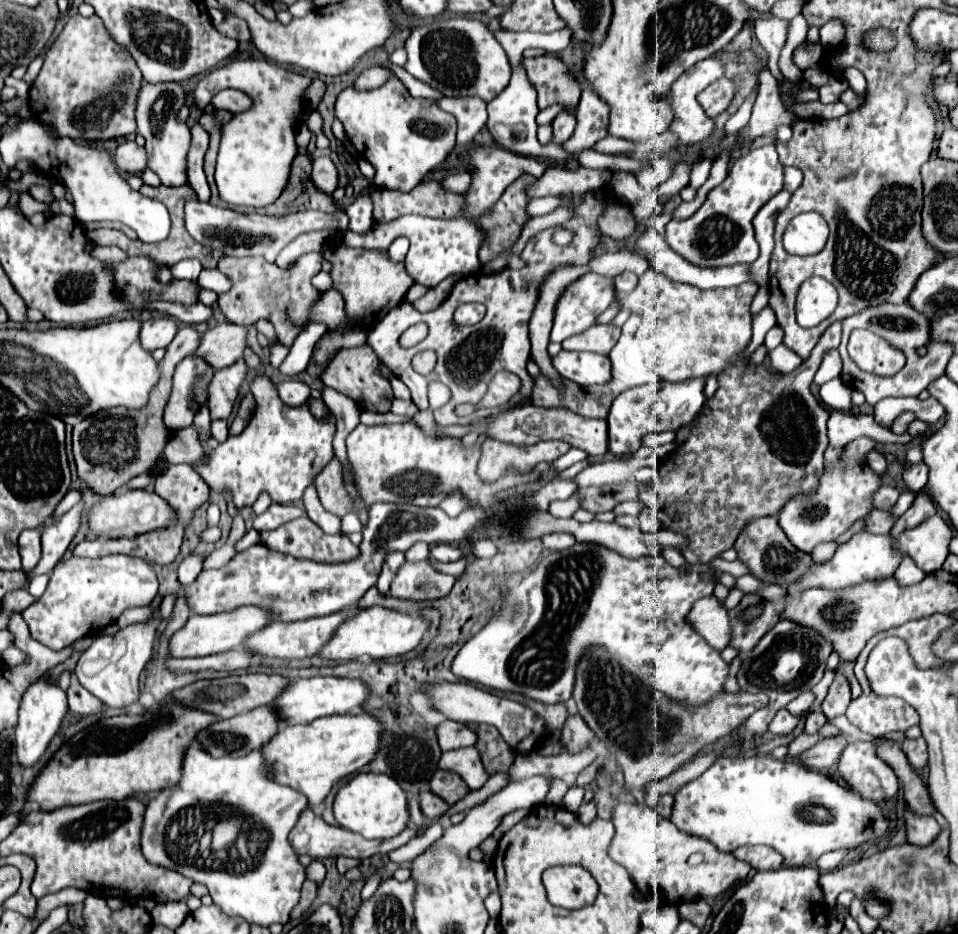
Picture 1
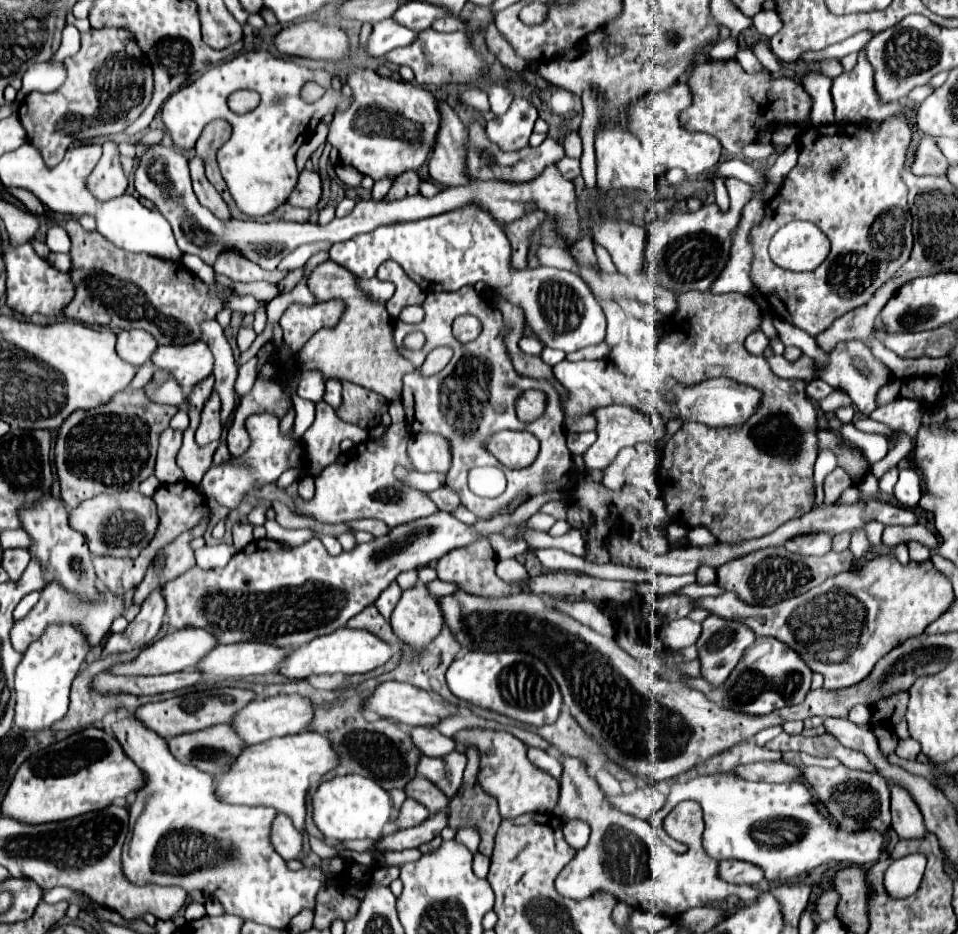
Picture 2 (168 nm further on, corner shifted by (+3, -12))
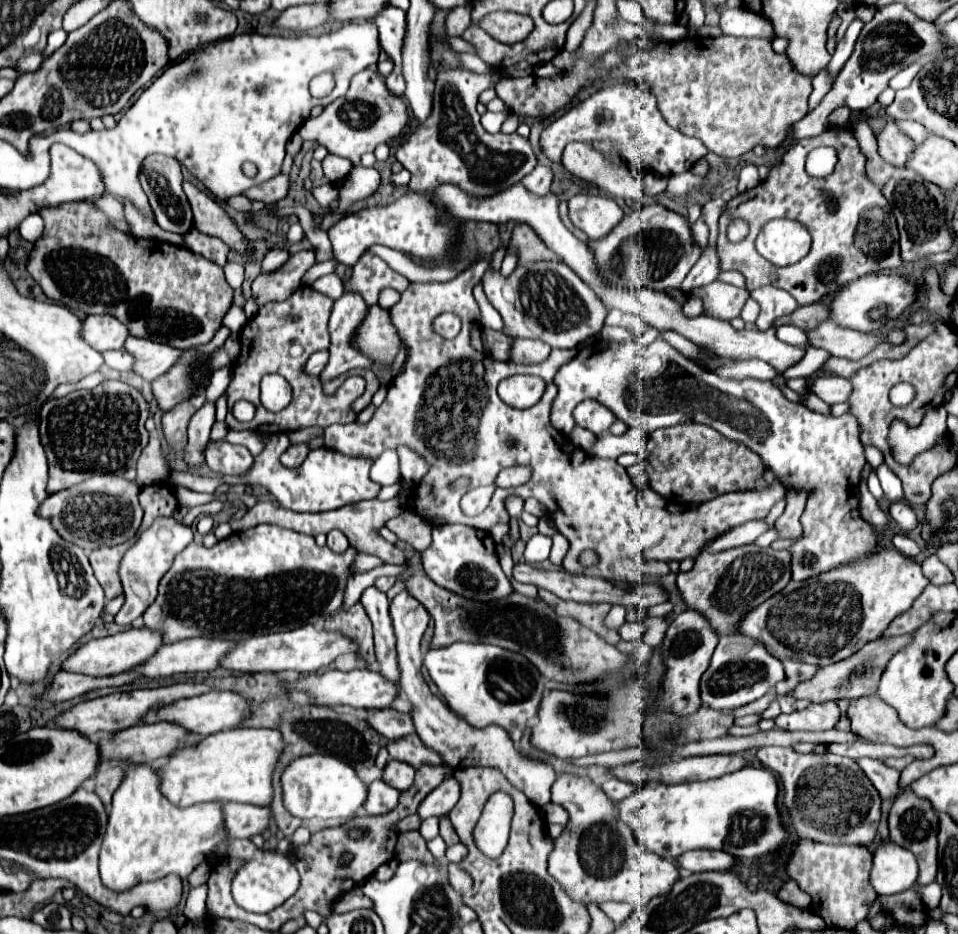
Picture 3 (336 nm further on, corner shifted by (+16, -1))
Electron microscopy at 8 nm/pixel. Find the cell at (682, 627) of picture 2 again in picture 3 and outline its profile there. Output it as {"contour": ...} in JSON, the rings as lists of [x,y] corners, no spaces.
{"contour":[[[624,623],[618,633],[624,641],[640,641],[640,637],[644,635],[644,627],[642,623]]]}

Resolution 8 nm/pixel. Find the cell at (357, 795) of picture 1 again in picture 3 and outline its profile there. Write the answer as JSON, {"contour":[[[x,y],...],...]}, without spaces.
{"contour":[[[304,755],[286,765],[280,777],[282,801],[288,813],[300,819],[350,819],[366,801],[366,785],[356,777],[354,769],[336,757]]]}

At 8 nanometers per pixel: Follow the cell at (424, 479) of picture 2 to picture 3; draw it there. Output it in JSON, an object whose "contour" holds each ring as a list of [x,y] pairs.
{"contour":[[[386,450],[372,465],[372,481],[380,485],[394,485],[400,479],[400,463],[395,450]]]}

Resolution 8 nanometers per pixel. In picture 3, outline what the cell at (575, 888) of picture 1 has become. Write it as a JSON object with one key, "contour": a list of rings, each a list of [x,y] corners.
{"contour":[[[558,775],[552,785],[552,803],[560,803],[570,813],[570,823],[566,831],[554,839],[548,873],[568,891],[570,899],[584,905],[628,901],[634,907],[644,907],[652,897],[668,893],[678,881],[676,863],[660,859],[642,847],[642,843],[634,839],[632,829],[618,819],[614,803],[588,777]]]}

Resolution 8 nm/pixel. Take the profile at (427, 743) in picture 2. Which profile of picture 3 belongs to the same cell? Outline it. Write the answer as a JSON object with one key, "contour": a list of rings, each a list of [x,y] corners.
{"contour":[[[392,707],[386,709],[374,709],[368,713],[366,723],[380,735],[384,735],[386,739],[400,739],[408,733],[414,733],[414,725],[410,715],[400,713]]]}

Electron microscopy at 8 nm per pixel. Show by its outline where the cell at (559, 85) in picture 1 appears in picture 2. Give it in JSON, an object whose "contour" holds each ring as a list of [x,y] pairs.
{"contour":[[[565,132],[561,142],[563,142],[567,156],[571,156],[571,158],[581,156],[581,136],[579,136],[579,132]]]}

